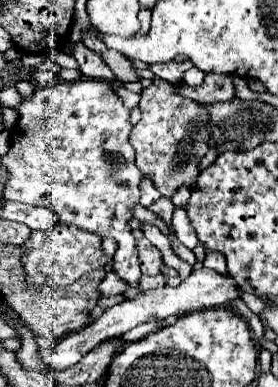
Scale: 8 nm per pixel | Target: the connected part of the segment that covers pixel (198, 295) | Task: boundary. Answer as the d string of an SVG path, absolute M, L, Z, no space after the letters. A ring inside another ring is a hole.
M197 269L189 275L189 279L181 281L177 287L161 287L161 289L151 289L151 291L141 291L135 299L129 299L129 301L123 301L115 307L109 307L99 319L95 319L91 325L87 325L85 329L77 331L77 333L71 333L67 335L63 341L59 341L53 349L41 349L37 353L37 357L43 361L45 369L51 369L51 371L63 371L71 365L75 365L87 351L91 351L93 347L97 347L99 343L103 343L105 339L111 339L111 337L119 337L123 333L127 333L129 329L141 325L141 323L147 323L147 321L153 321L153 319L165 319L169 315L175 315L175 313L187 313L187 311L197 311L197 309L203 309L203 307L221 307L221 305L227 305L231 299L237 299L239 297L239 291L237 291L237 285L231 277L223 277L219 275L217 271L213 269Z

